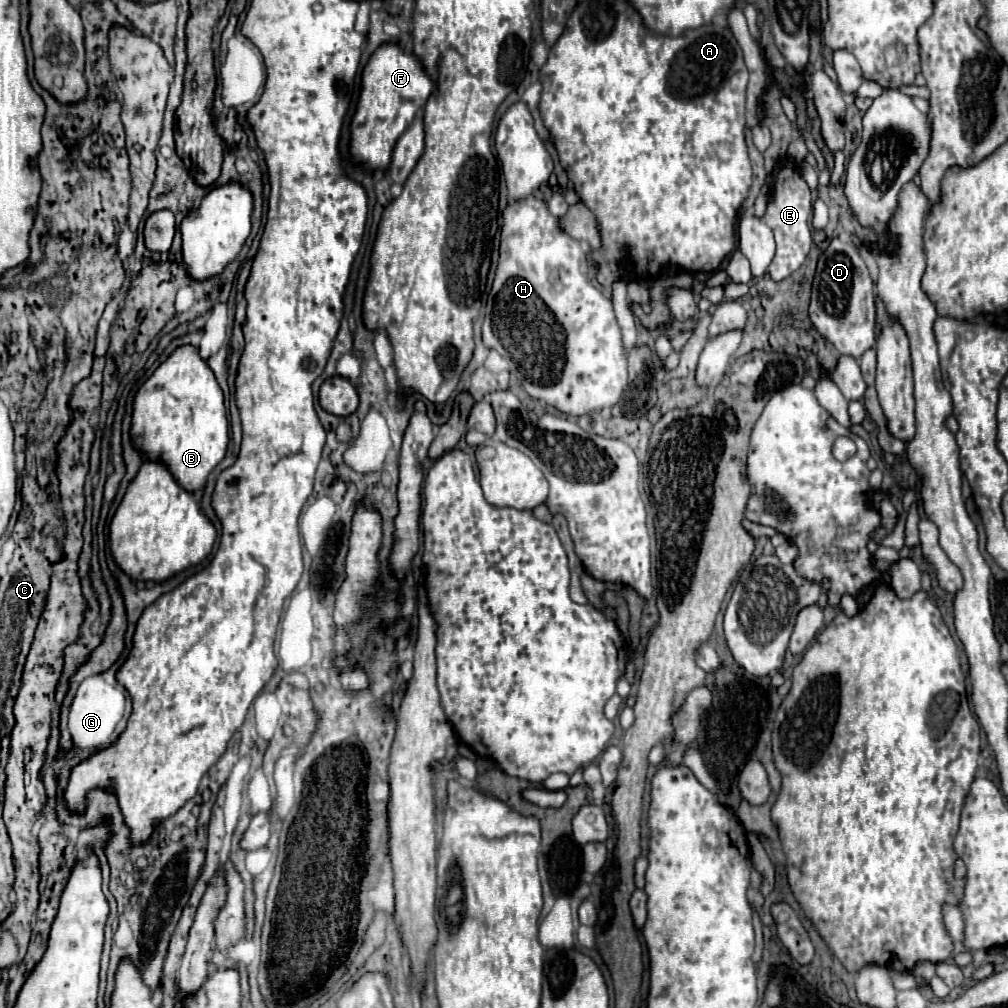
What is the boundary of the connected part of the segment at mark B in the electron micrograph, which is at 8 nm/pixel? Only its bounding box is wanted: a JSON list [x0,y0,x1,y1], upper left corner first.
[130,345,228,493]

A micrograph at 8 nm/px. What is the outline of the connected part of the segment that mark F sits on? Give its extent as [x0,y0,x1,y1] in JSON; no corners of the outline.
[350,43,432,171]

